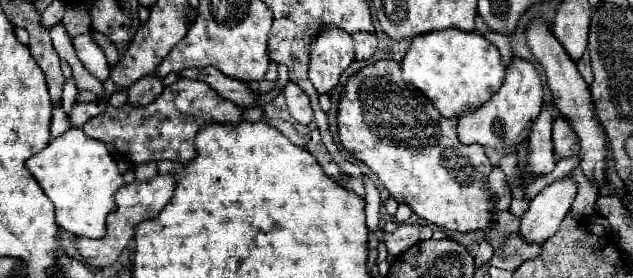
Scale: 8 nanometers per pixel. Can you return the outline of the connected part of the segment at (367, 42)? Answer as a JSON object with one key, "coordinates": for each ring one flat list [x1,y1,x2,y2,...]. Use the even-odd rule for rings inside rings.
{"coordinates":[[359,31,353,35,353,41,355,41,357,59,369,59,377,49,377,33]]}

